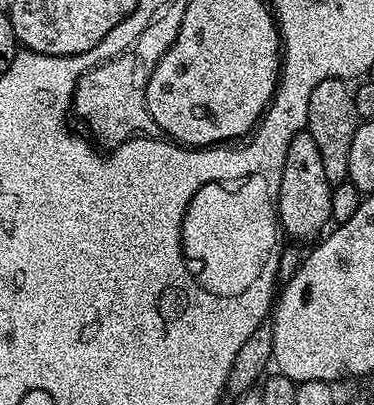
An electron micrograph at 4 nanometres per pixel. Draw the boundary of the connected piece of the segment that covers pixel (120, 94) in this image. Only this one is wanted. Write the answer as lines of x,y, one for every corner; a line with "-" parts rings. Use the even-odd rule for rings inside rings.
86,73
74,88
72,113
90,128
89,136
106,151
128,141
128,127
134,138
153,134
156,129
150,112
146,110
146,89
140,81
122,81
122,85
96,85
96,77
-
110,117
118,117
118,121
110,121

